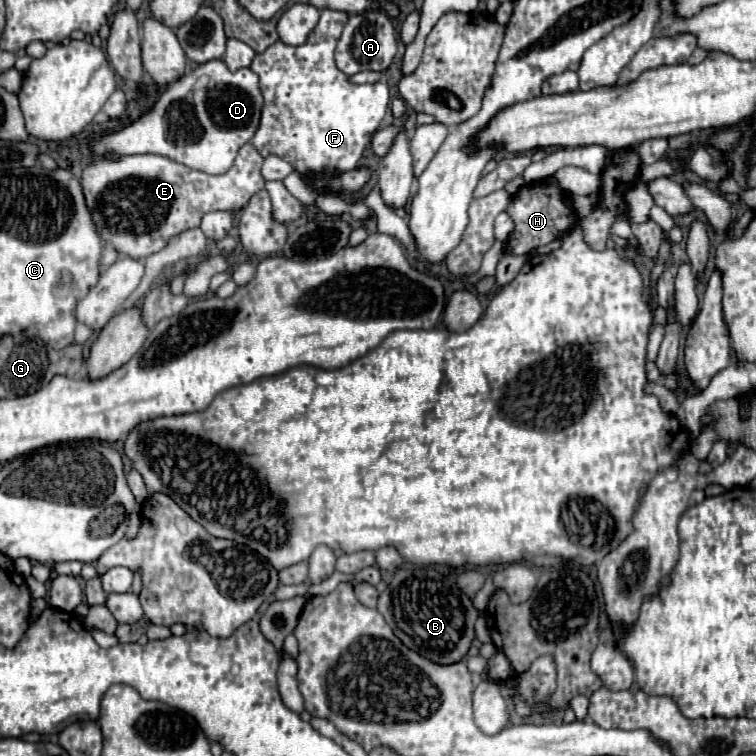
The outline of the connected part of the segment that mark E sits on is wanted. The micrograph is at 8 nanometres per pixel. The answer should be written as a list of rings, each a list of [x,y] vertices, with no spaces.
[[[251,142],[239,148],[233,166],[219,176],[187,168],[165,156],[121,156],[87,164],[81,176],[81,186],[103,242],[113,246],[119,254],[139,260],[165,248],[173,236],[199,228],[201,218],[207,212],[225,210],[237,214],[249,198],[265,186],[261,164],[263,156]]]

